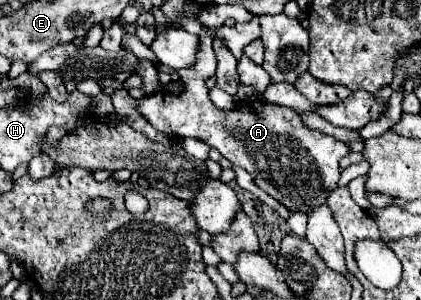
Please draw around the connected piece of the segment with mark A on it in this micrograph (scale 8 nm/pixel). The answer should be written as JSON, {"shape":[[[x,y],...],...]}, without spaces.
{"shape":[[[205,33],[199,39],[205,48],[200,48],[197,63],[191,67],[191,71],[181,71],[185,89],[179,95],[159,91],[139,99],[137,105],[141,115],[165,135],[181,139],[195,137],[205,141],[233,165],[249,171],[255,185],[273,199],[281,201],[289,211],[311,213],[315,207],[323,205],[329,191],[337,187],[341,175],[339,161],[351,153],[351,147],[331,135],[307,127],[301,115],[297,115],[293,109],[281,107],[277,103],[265,103],[257,97],[239,101],[237,107],[229,111],[215,107],[209,99],[205,81],[215,75],[217,59],[211,48],[212,39]]]}

